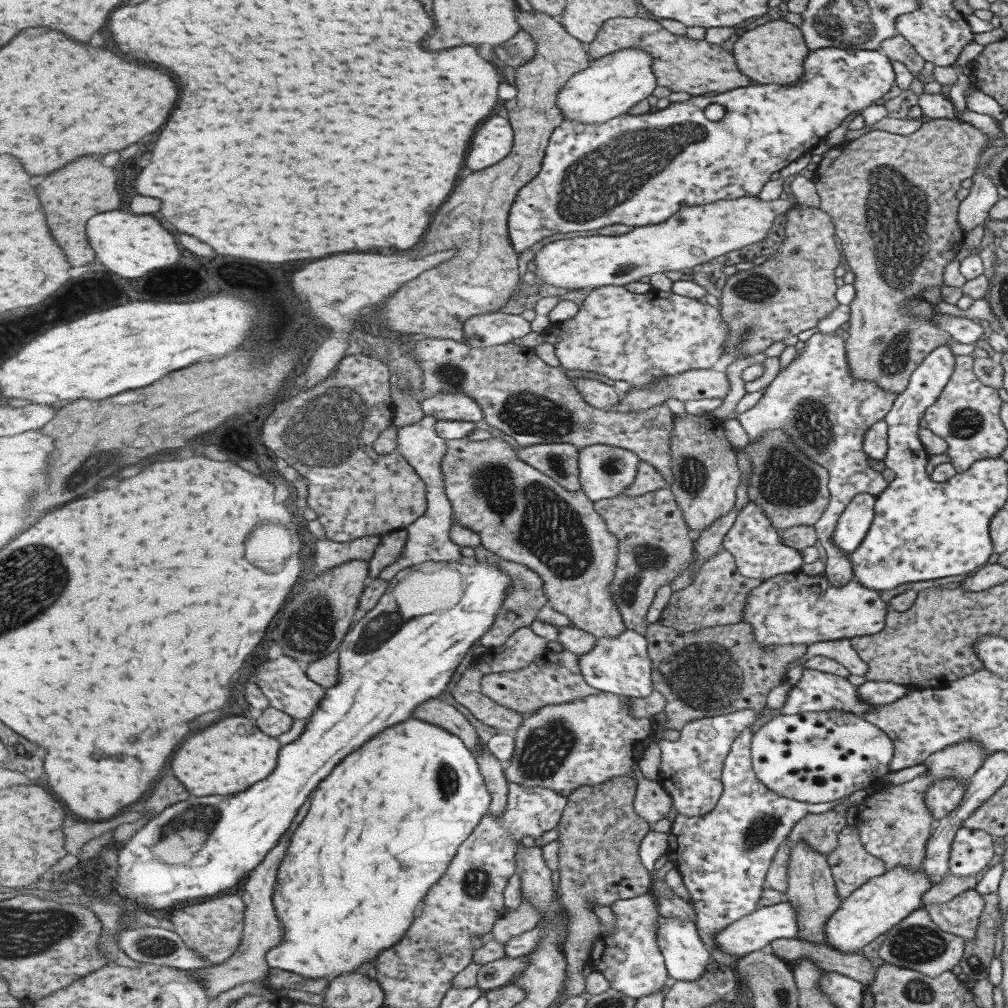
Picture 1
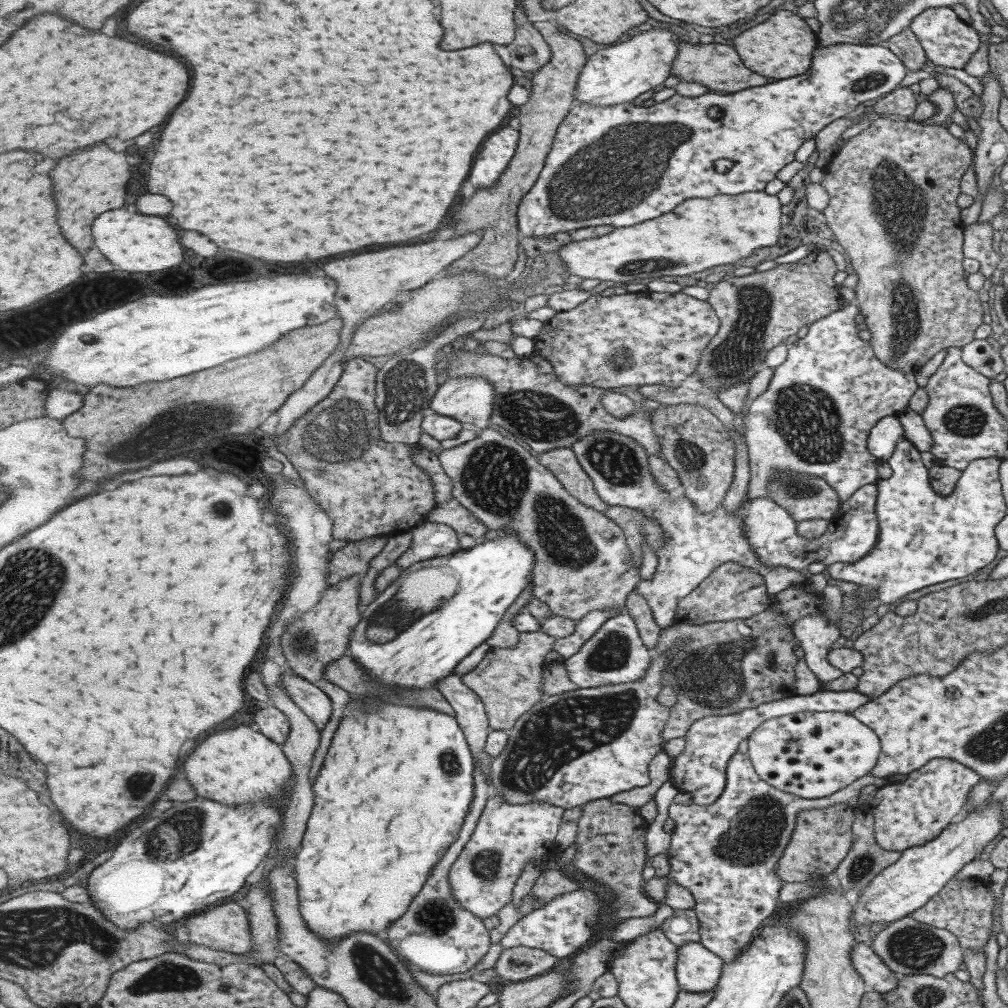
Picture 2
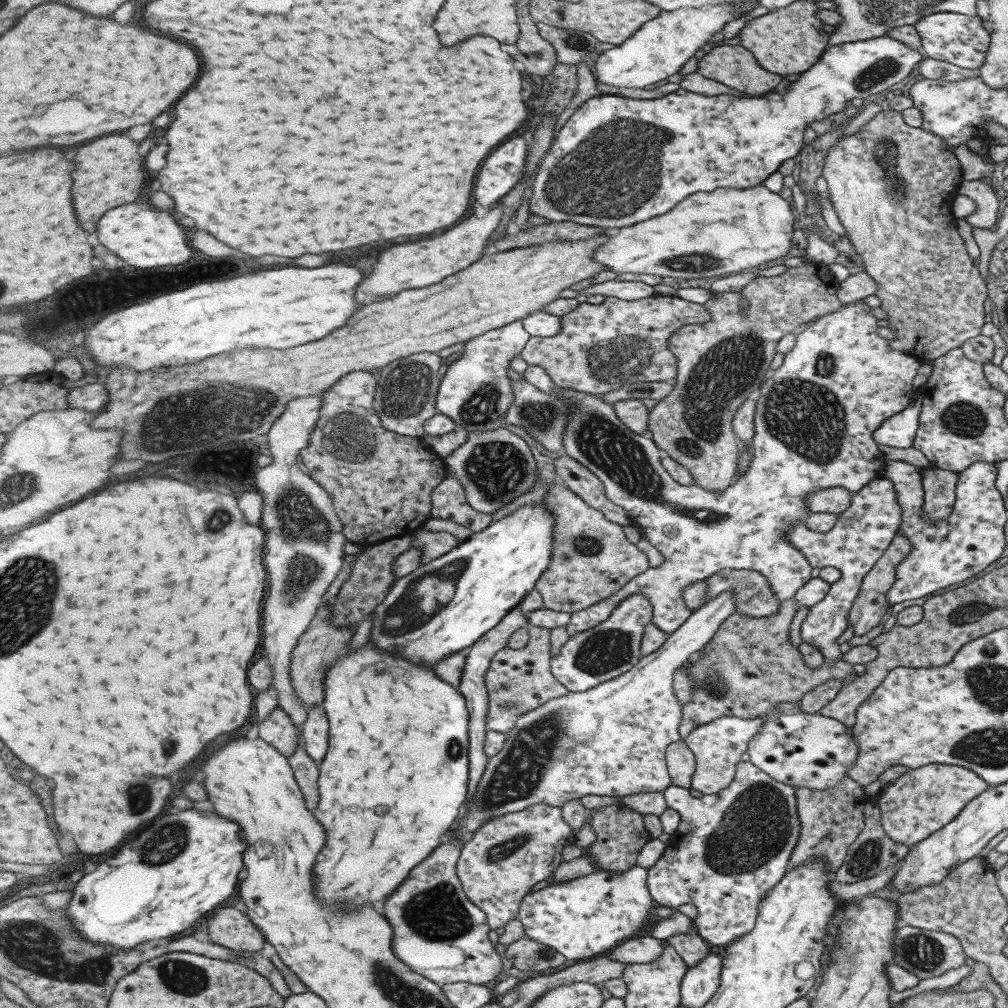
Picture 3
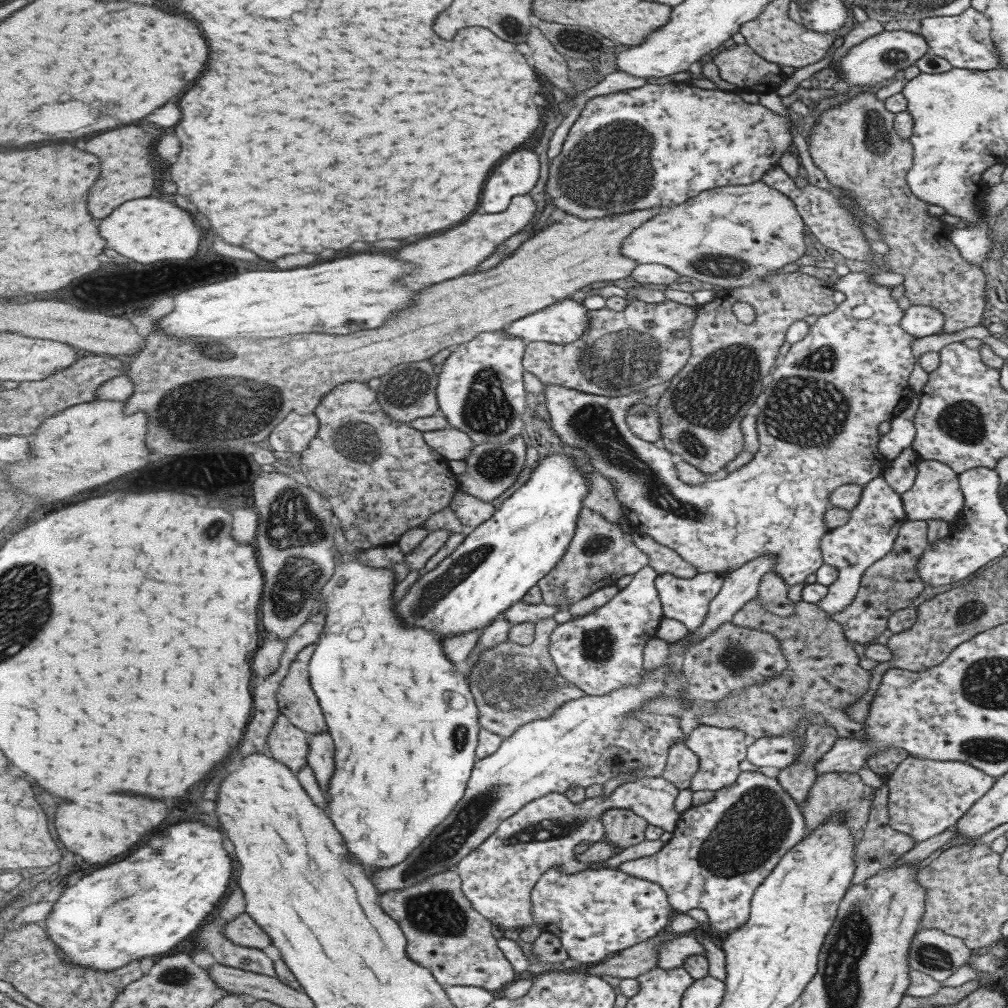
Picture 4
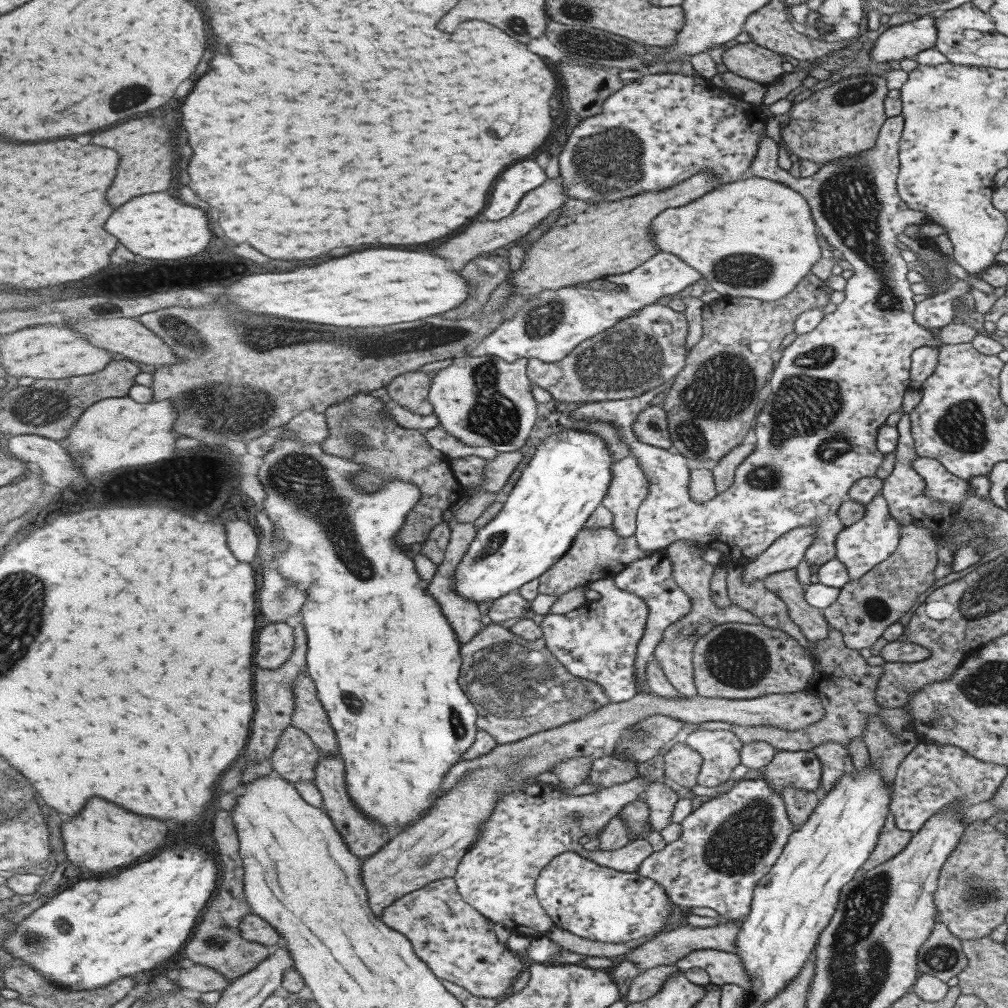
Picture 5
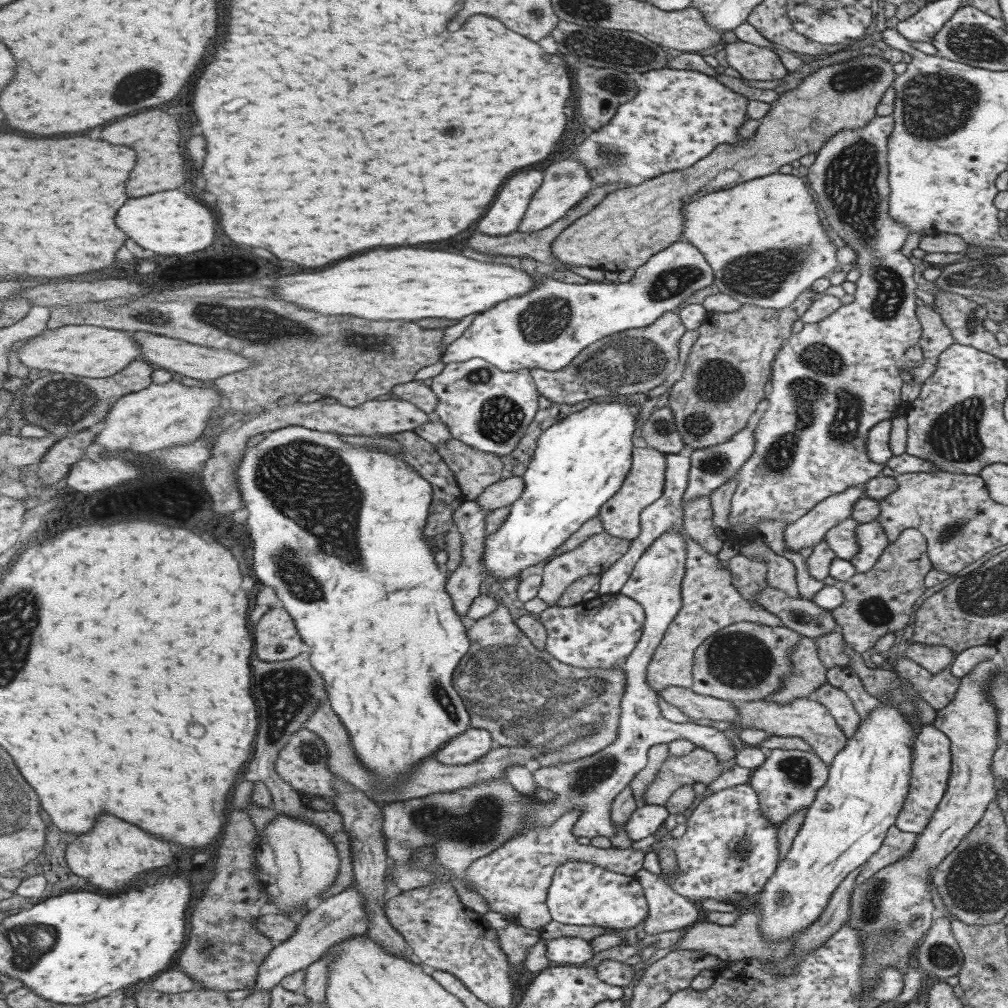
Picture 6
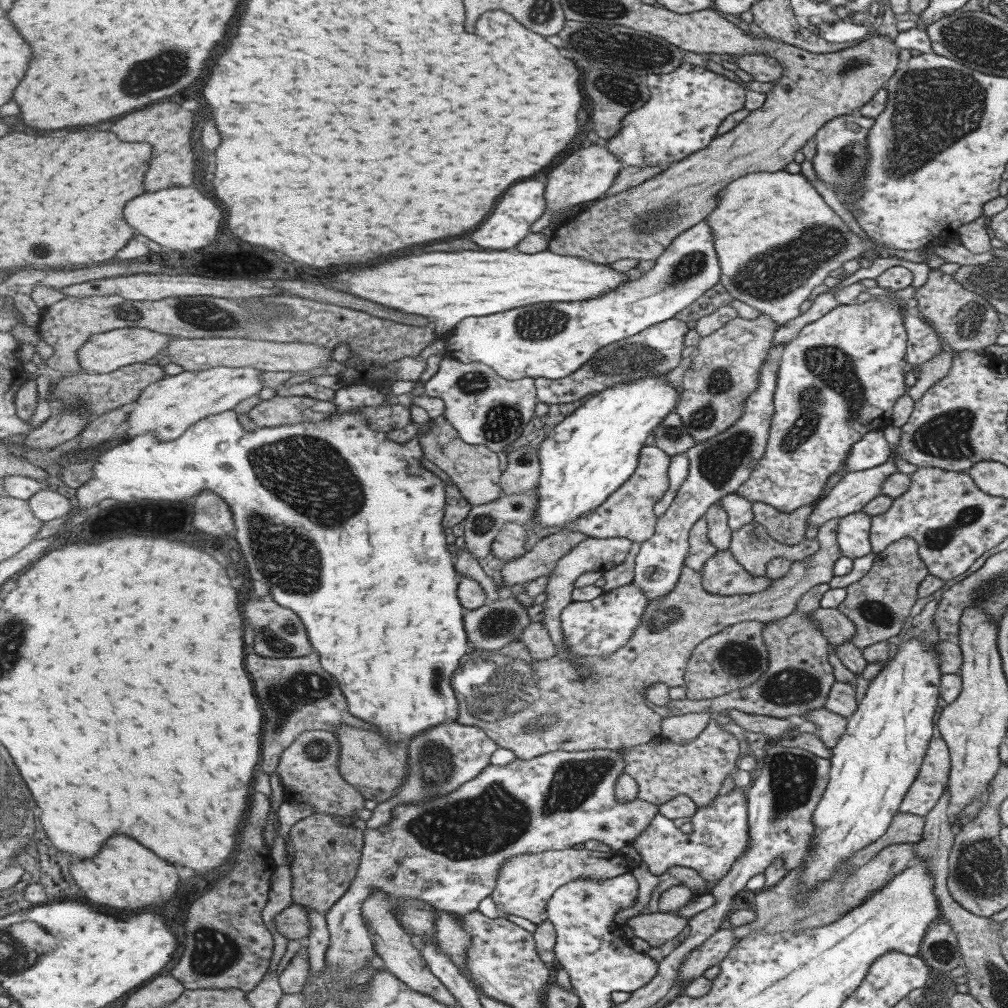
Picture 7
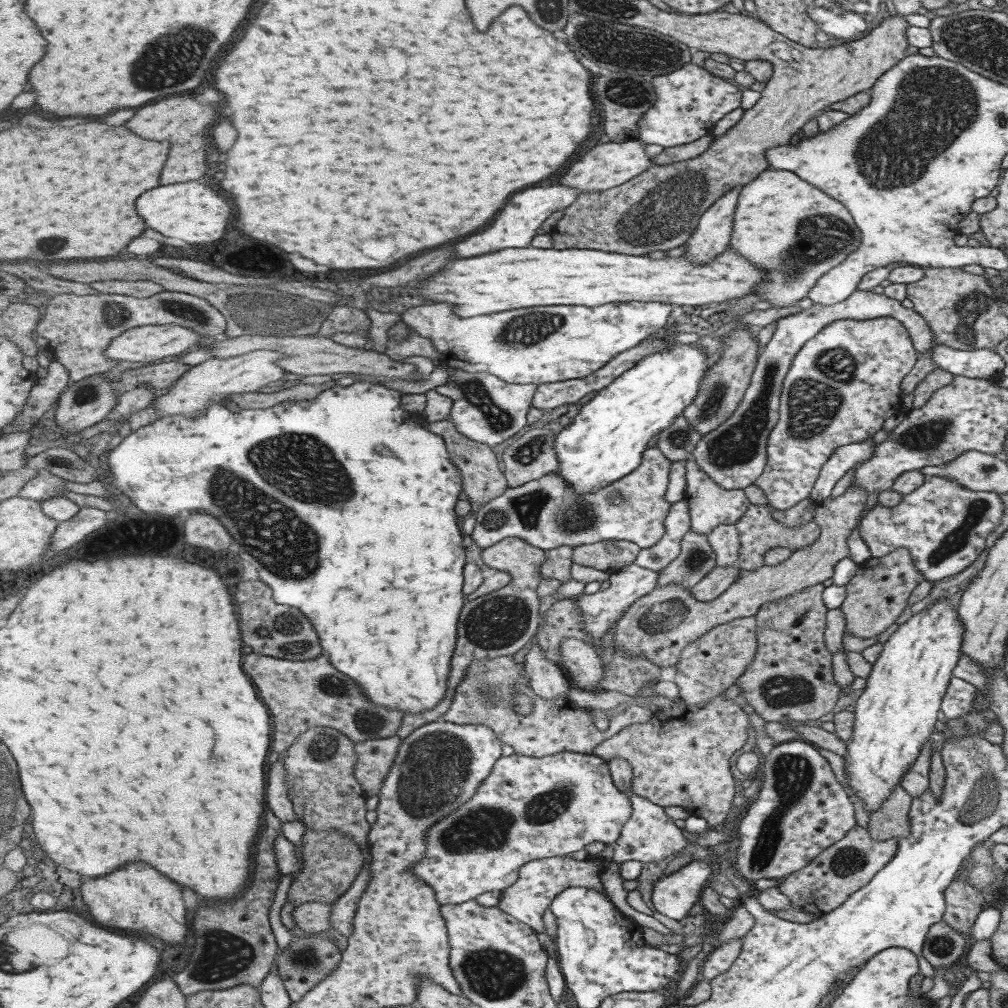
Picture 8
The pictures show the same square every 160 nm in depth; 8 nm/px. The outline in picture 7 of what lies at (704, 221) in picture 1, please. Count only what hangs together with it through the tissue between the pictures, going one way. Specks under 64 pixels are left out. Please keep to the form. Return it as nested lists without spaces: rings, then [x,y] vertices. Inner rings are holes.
[[[783,170],[753,171],[733,180],[718,192],[715,208],[705,219],[715,240],[718,264],[723,264],[723,276],[718,280],[720,285],[731,298],[770,316],[782,327],[800,315],[799,305],[809,298],[815,286],[822,284],[823,279],[844,262],[860,257],[866,247],[864,240],[848,230],[803,175]]]

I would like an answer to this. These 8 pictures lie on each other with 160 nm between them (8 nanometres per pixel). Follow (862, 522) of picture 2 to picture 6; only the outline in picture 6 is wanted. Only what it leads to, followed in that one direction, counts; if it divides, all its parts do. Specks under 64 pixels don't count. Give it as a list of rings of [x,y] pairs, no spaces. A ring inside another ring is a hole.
[[[876,520],[859,523],[854,531],[858,553],[848,558],[848,563],[854,568],[855,573],[865,573],[877,562],[878,556],[888,545],[888,540]]]

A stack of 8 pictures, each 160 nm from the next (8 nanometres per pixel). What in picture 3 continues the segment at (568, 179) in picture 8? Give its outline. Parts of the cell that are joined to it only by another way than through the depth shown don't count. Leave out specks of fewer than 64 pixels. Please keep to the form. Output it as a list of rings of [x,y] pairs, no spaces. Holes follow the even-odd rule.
[[[499,205],[485,218],[475,218],[471,216],[467,222],[459,224],[457,228],[451,228],[443,236],[435,236],[431,240],[423,242],[413,242],[413,244],[401,244],[385,250],[379,260],[371,266],[367,272],[365,280],[359,286],[357,300],[361,304],[367,304],[369,298],[379,298],[379,296],[395,296],[403,290],[411,288],[425,288],[431,284],[441,283],[448,276],[453,276],[461,272],[464,268],[470,267],[483,257],[483,248],[490,243],[490,238],[499,230],[504,217],[504,207]]]

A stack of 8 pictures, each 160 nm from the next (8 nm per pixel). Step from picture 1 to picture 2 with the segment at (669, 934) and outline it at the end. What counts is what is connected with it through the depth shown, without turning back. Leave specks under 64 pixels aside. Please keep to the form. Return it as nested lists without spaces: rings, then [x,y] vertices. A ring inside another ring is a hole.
[[[689,942],[679,949],[677,976],[683,992],[712,992],[721,974],[721,959],[700,943]]]

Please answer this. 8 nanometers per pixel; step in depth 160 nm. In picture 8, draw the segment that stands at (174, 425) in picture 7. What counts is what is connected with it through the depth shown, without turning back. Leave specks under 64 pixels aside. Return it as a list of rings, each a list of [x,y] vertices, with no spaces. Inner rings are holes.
[[[257,350],[233,358],[209,358],[191,367],[173,386],[166,389],[165,394],[153,397],[154,408],[160,418],[175,414],[196,418],[198,414],[206,412],[214,402],[222,403],[231,399],[231,394],[257,392],[273,381],[279,384],[285,376],[285,370],[276,362],[284,356],[282,352]]]

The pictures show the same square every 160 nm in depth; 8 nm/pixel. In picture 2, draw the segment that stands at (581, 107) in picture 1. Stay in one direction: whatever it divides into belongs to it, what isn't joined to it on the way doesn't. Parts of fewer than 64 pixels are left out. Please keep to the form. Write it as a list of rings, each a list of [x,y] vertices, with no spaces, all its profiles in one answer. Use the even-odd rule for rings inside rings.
[[[657,18],[653,24],[633,33],[630,38],[603,47],[591,55],[579,75],[577,103],[613,106],[633,102],[636,97],[662,85],[671,75],[673,63],[680,51],[679,30]]]

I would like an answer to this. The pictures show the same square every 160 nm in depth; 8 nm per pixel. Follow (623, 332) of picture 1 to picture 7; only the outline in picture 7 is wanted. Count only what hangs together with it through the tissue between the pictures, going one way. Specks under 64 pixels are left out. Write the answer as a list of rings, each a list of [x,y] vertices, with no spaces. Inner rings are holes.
[[[671,319],[653,327],[647,328],[638,335],[618,340],[602,348],[589,362],[578,371],[562,379],[553,380],[539,377],[536,379],[538,398],[547,404],[569,404],[575,400],[583,400],[587,394],[599,394],[601,390],[613,388],[623,382],[633,382],[648,376],[669,374],[675,370],[683,360],[685,350],[685,336],[689,332],[687,321]]]

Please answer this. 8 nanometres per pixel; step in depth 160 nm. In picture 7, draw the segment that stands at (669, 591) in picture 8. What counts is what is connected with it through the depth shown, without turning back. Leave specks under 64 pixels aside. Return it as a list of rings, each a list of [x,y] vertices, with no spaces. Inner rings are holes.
[[[831,519],[820,526],[816,539],[818,549],[803,560],[795,560],[783,577],[769,581],[765,591],[754,594],[721,596],[708,593],[702,587],[699,573],[691,567],[682,571],[681,579],[673,593],[663,602],[649,600],[642,624],[635,631],[634,638],[623,648],[609,656],[588,656],[577,659],[578,664],[592,668],[592,675],[583,677],[572,660],[566,661],[557,654],[548,659],[536,661],[526,640],[510,642],[498,651],[484,651],[482,648],[470,651],[465,661],[454,675],[454,688],[460,702],[457,723],[485,729],[487,734],[502,748],[512,750],[519,759],[531,760],[550,752],[567,751],[596,753],[600,749],[631,748],[645,744],[659,736],[657,724],[661,718],[654,713],[647,691],[659,682],[669,687],[686,684],[686,670],[695,647],[709,636],[743,621],[755,620],[760,623],[773,622],[787,616],[795,608],[795,603],[809,588],[817,584],[829,583],[834,576],[833,563],[842,555],[836,541],[836,526],[839,519]]]

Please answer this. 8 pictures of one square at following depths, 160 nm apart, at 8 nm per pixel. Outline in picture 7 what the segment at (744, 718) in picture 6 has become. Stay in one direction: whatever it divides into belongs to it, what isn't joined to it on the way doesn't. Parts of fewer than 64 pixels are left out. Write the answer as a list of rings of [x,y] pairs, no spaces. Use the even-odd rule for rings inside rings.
[[[824,707],[805,711],[803,717],[799,717],[799,720],[796,721],[805,720],[815,725],[816,737],[829,749],[835,746],[838,738],[844,733],[847,722],[845,717],[841,717],[834,712],[829,712]]]

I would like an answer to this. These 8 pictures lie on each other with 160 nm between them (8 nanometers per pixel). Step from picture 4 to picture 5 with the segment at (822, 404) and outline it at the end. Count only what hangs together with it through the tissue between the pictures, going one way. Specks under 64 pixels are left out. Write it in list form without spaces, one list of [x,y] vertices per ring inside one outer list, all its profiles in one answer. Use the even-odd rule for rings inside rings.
[[[891,116],[886,117],[883,124],[880,126],[877,140],[875,141],[874,147],[869,151],[860,152],[857,156],[844,156],[844,158],[838,158],[838,160],[830,160],[825,164],[819,165],[819,169],[816,173],[809,177],[798,177],[795,178],[786,170],[777,167],[777,148],[778,145],[765,134],[760,138],[758,142],[758,152],[756,158],[751,164],[750,176],[759,178],[765,178],[784,184],[791,190],[794,190],[797,194],[800,194],[806,201],[809,207],[811,218],[813,219],[814,225],[819,234],[823,236],[825,241],[829,243],[834,250],[838,250],[843,255],[843,258],[851,264],[851,270],[853,274],[851,277],[846,279],[844,292],[844,299],[836,305],[836,309],[833,312],[829,312],[821,317],[821,320],[817,323],[817,326],[806,332],[805,334],[799,334],[795,339],[785,348],[781,349],[781,358],[773,366],[770,377],[768,378],[769,386],[771,387],[771,398],[766,399],[765,404],[759,408],[759,418],[755,420],[755,427],[753,434],[755,434],[755,449],[753,453],[749,454],[735,470],[734,483],[725,490],[724,493],[716,493],[716,495],[709,499],[709,502],[703,502],[703,504],[695,504],[695,499],[690,495],[691,486],[691,471],[693,463],[690,462],[685,456],[674,450],[667,450],[663,448],[657,448],[657,445],[645,444],[645,442],[638,440],[638,436],[634,431],[634,422],[643,410],[651,406],[651,401],[656,400],[656,396],[660,396],[661,392],[671,389],[671,381],[664,383],[661,388],[651,389],[651,392],[646,392],[641,396],[635,398],[628,398],[625,400],[604,400],[599,402],[584,402],[579,403],[573,414],[570,414],[572,418],[577,420],[601,420],[605,422],[611,422],[616,428],[618,428],[618,434],[620,434],[621,441],[625,441],[629,445],[631,455],[637,457],[641,469],[647,473],[647,479],[649,479],[649,494],[643,502],[638,512],[638,531],[636,537],[638,538],[640,547],[644,551],[655,551],[663,547],[668,547],[670,544],[679,542],[680,540],[692,540],[698,548],[711,548],[711,550],[717,550],[720,552],[720,565],[727,567],[729,564],[742,564],[750,559],[754,559],[758,554],[761,554],[774,540],[777,540],[780,536],[783,536],[787,531],[793,530],[797,527],[803,527],[803,525],[813,525],[814,537],[812,541],[807,545],[802,558],[807,561],[808,566],[812,564],[822,565],[824,562],[831,560],[834,557],[834,540],[836,534],[843,530],[843,525],[839,523],[839,518],[836,516],[836,511],[839,506],[850,498],[847,496],[847,490],[851,488],[851,484],[855,480],[860,480],[867,477],[875,477],[877,468],[881,463],[884,462],[885,456],[878,452],[875,446],[875,438],[878,428],[884,424],[885,419],[892,412],[897,412],[901,408],[901,400],[903,400],[903,394],[908,389],[909,385],[909,355],[915,348],[919,346],[925,346],[929,344],[932,338],[932,334],[924,329],[922,326],[914,323],[913,309],[914,302],[911,299],[913,296],[912,290],[910,289],[910,282],[907,282],[906,274],[907,268],[905,267],[905,261],[899,256],[899,249],[896,246],[897,239],[895,236],[903,232],[903,229],[907,225],[921,225],[929,222],[926,219],[925,213],[921,211],[912,211],[900,198],[896,191],[896,174],[898,173],[898,150],[899,150],[899,139],[902,135],[903,128],[903,117]]]

